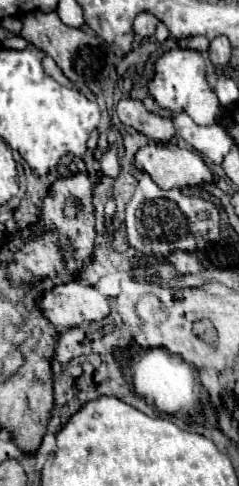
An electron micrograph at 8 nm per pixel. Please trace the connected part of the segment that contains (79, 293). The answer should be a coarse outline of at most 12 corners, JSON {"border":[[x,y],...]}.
{"border":[[70,281],[38,299],[56,329],[100,321],[110,299],[92,285]]}

